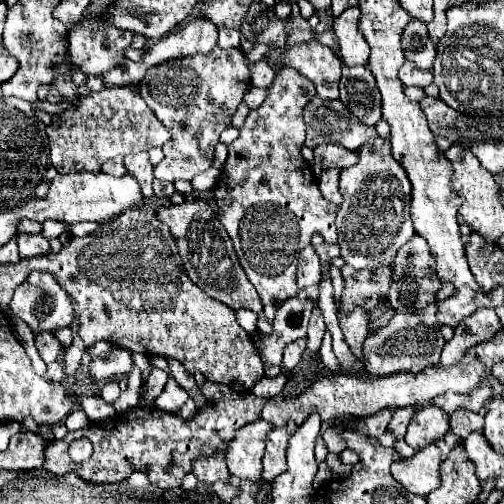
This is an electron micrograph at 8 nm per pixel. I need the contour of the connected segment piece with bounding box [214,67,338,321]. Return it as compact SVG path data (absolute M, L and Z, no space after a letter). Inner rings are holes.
M278 69L272 85L268 87L268 97L258 109L252 109L244 125L240 127L240 135L234 143L228 145L228 159L222 167L220 179L214 187L214 197L216 197L216 207L218 215L222 219L222 225L226 227L234 251L240 259L242 269L246 271L250 283L256 287L262 305L264 305L264 315L268 321L274 321L274 313L278 307L294 297L298 293L296 285L296 263L298 263L298 253L310 245L312 235L320 233L326 243L336 243L336 207L326 203L318 191L316 177L312 169L306 169L306 163L300 155L300 147L304 145L304 135L306 127L302 121L302 109L314 97L314 85L302 77L296 69Z

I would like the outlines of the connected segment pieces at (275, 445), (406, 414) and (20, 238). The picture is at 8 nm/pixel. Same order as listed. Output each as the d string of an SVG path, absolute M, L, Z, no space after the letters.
M288 421L282 427L272 427L272 431L268 433L264 469L262 469L262 477L266 481L272 481L274 477L278 477L280 473L286 471L286 447L288 447L288 439L296 431L296 427L298 425L294 421Z
M410 405L410 407L404 407L402 411L396 411L392 421L390 421L390 431L394 431L396 439L402 439L404 433L406 433L406 427L408 427L408 421L414 417L414 413L418 411L418 405Z
M18 233L18 235L16 235L16 241L18 241L20 257L36 257L36 255L46 255L46 253L50 253L48 239L44 239L42 235Z

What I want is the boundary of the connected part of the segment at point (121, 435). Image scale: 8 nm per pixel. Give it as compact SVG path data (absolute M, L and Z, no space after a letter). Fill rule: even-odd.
M246 393L242 399L236 401L210 401L202 409L198 409L192 421L184 421L174 413L164 413L154 407L130 409L126 413L118 413L104 423L90 423L82 431L72 431L60 441L50 441L46 447L44 469L54 475L74 471L82 479L94 483L114 483L126 479L132 471L144 471L154 485L158 485L162 491L170 491L182 485L184 475L192 471L194 459L202 455L212 455L214 451L224 451L226 443L230 441L230 437L234 437L234 431L238 427L260 417L264 403L266 399L260 399L252 393ZM82 435L90 439L94 453L86 463L76 465L68 457L68 447L74 439L80 439Z

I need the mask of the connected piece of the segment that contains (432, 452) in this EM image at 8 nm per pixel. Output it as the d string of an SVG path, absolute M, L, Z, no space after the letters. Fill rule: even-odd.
M426 445L414 457L394 463L392 473L410 493L426 497L430 491L438 489L440 461L440 449L436 445Z

